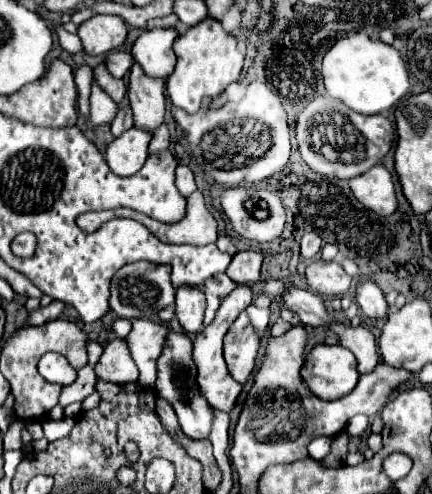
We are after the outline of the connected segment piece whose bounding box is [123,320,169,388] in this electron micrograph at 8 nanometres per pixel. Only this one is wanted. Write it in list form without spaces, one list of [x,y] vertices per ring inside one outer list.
[[[133,320],[131,332],[123,338],[127,342],[127,350],[141,370],[139,384],[145,388],[155,386],[155,360],[159,356],[159,348],[163,344],[163,334],[169,332],[169,326],[157,324],[151,320]]]

